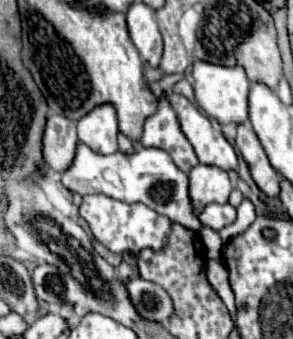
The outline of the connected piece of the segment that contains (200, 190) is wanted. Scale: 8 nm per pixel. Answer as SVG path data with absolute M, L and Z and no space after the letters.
M196 165L189 172L190 201L194 215L202 213L208 203L228 203L228 195L232 191L228 173L220 167Z

